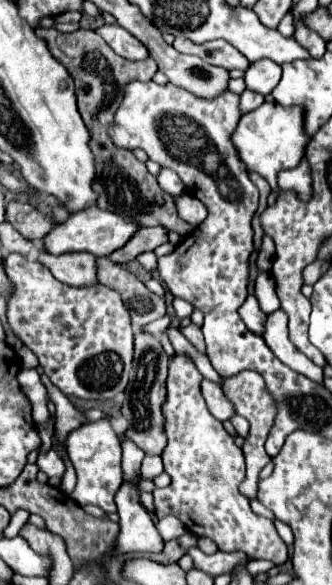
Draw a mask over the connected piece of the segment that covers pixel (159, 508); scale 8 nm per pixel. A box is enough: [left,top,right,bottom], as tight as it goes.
[154,354,288,566]

